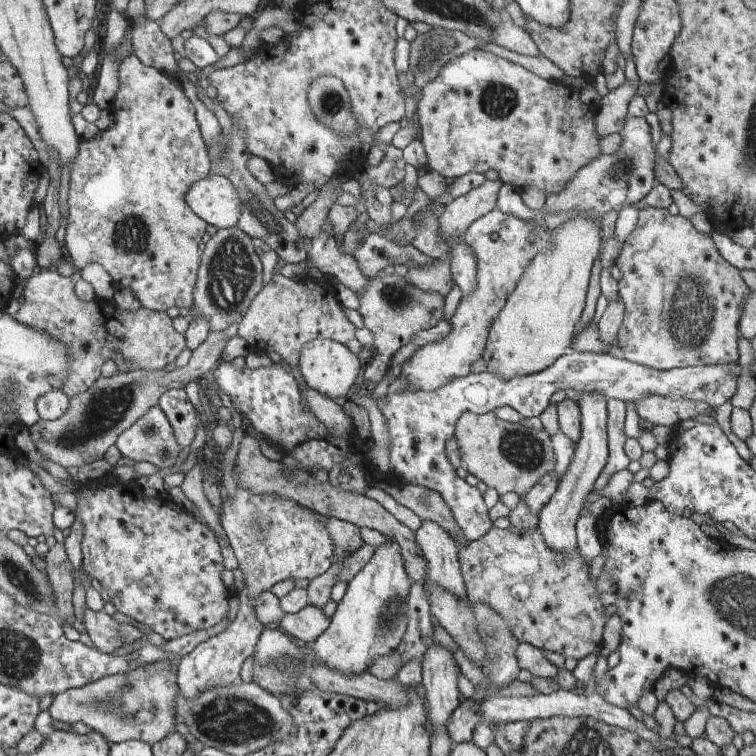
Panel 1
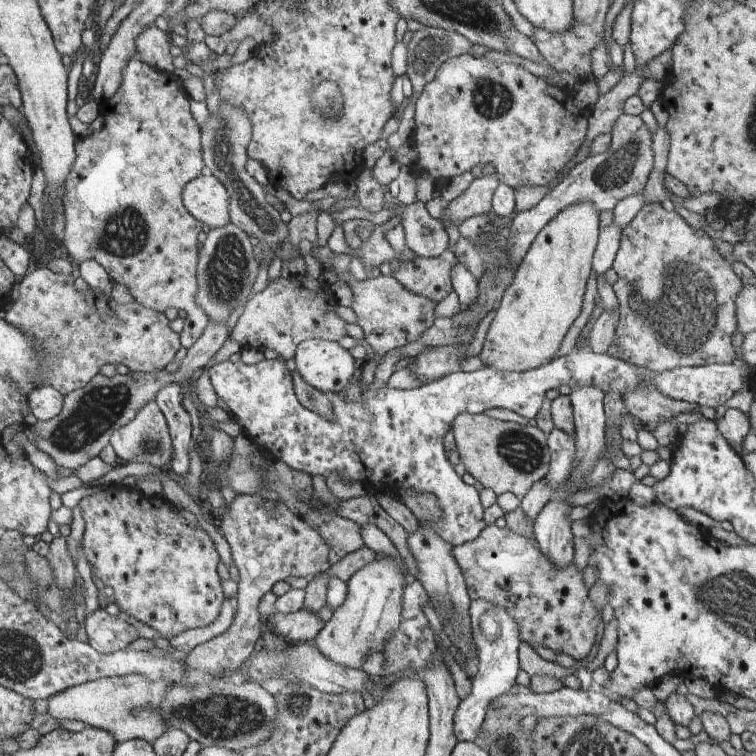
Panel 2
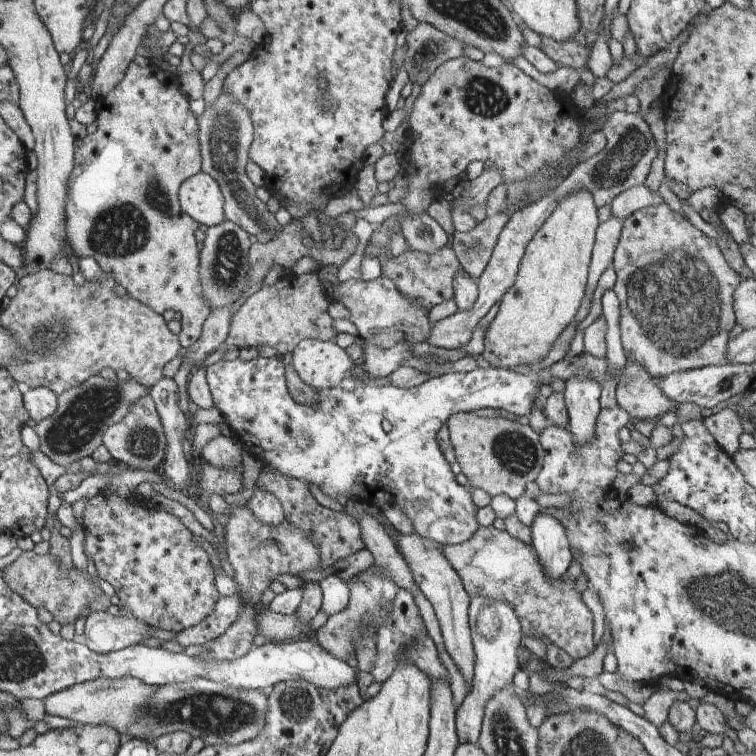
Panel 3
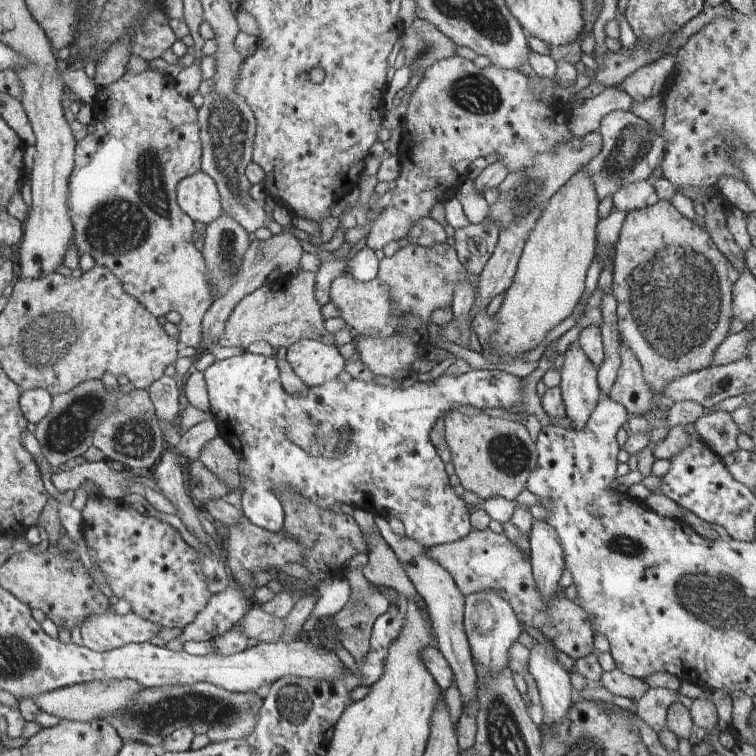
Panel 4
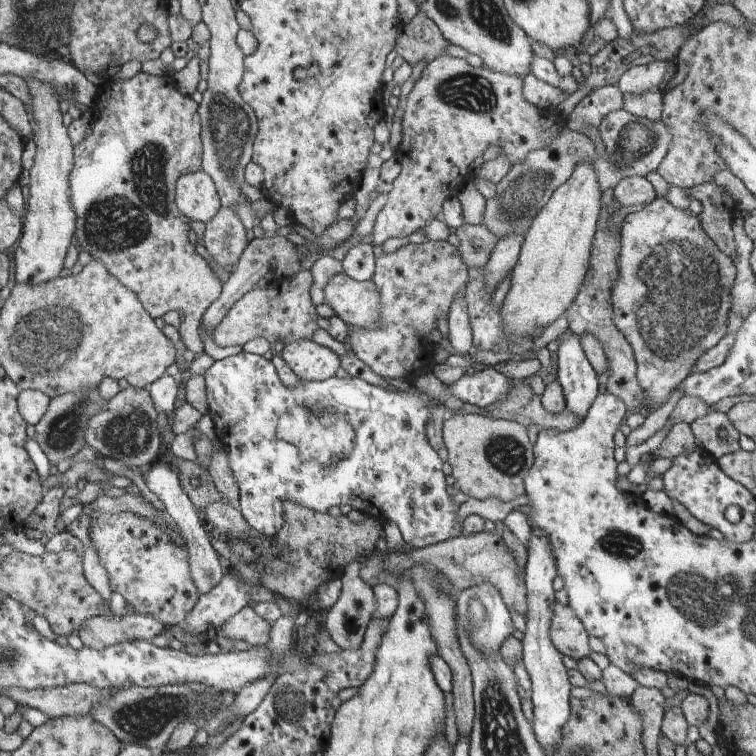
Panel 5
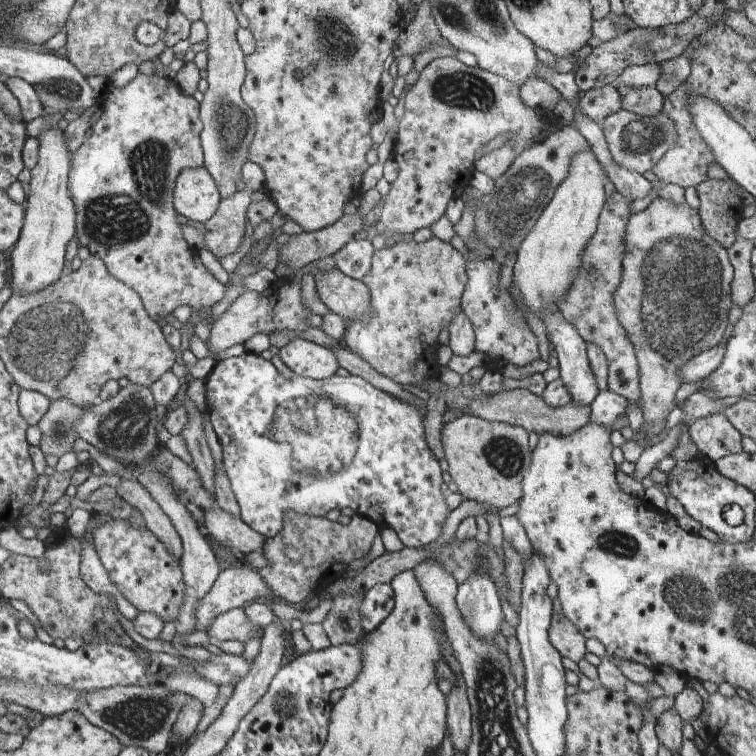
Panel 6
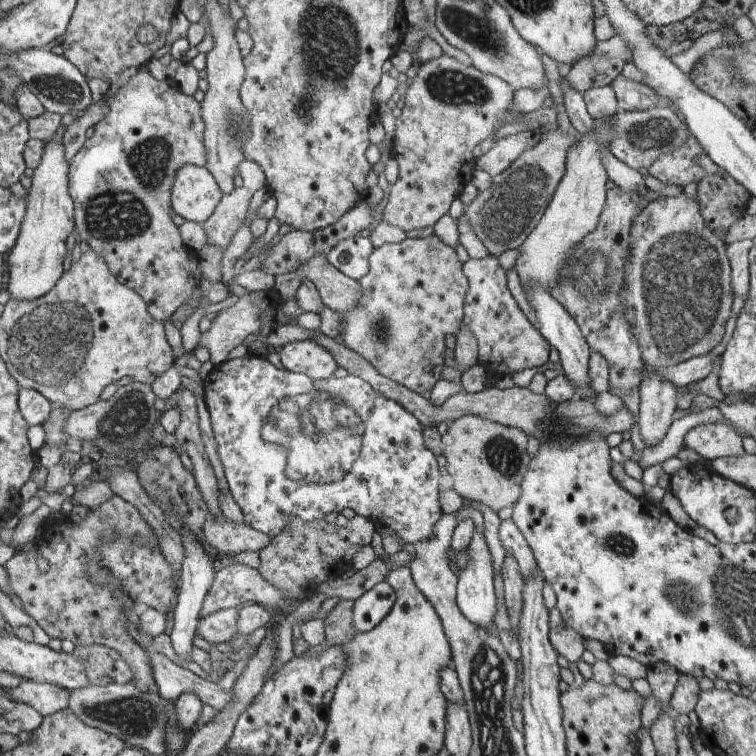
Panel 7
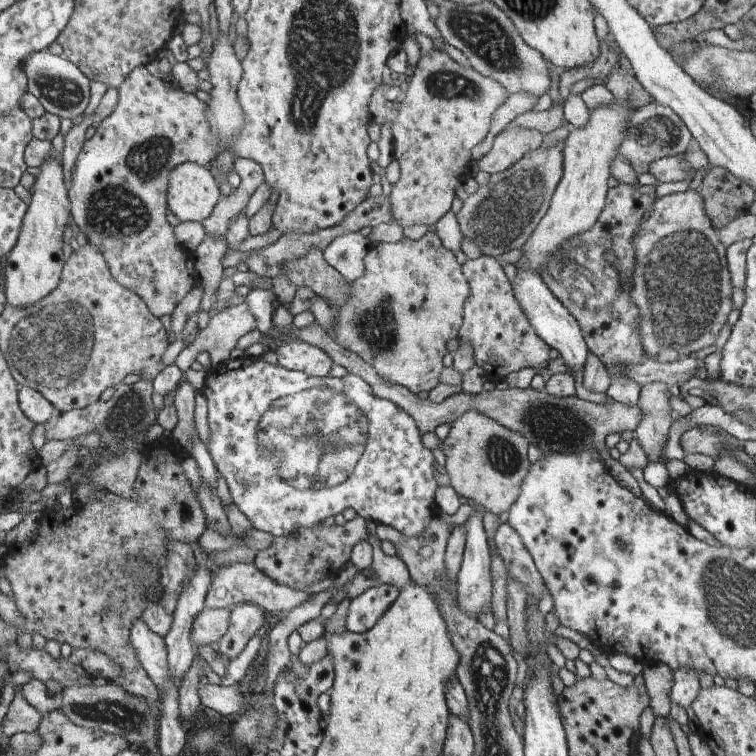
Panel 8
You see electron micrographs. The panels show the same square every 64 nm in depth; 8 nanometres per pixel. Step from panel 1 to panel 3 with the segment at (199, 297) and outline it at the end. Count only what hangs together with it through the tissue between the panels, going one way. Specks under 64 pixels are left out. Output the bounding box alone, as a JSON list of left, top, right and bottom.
[201,220,250,311]

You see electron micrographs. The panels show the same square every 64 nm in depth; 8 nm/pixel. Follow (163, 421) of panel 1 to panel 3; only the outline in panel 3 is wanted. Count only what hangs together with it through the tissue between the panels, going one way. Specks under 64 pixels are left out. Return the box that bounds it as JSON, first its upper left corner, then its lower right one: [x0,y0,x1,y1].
[103,394,166,472]

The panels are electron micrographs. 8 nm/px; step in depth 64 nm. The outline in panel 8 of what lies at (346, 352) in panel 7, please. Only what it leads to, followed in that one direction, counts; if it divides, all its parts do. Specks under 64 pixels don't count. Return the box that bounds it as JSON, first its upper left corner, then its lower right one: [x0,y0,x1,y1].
[308,322,641,466]

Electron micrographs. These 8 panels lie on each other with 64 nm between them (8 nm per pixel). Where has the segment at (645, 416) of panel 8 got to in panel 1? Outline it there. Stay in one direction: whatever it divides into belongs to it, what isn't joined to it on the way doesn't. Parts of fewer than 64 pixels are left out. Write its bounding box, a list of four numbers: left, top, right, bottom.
[615,208,752,369]

